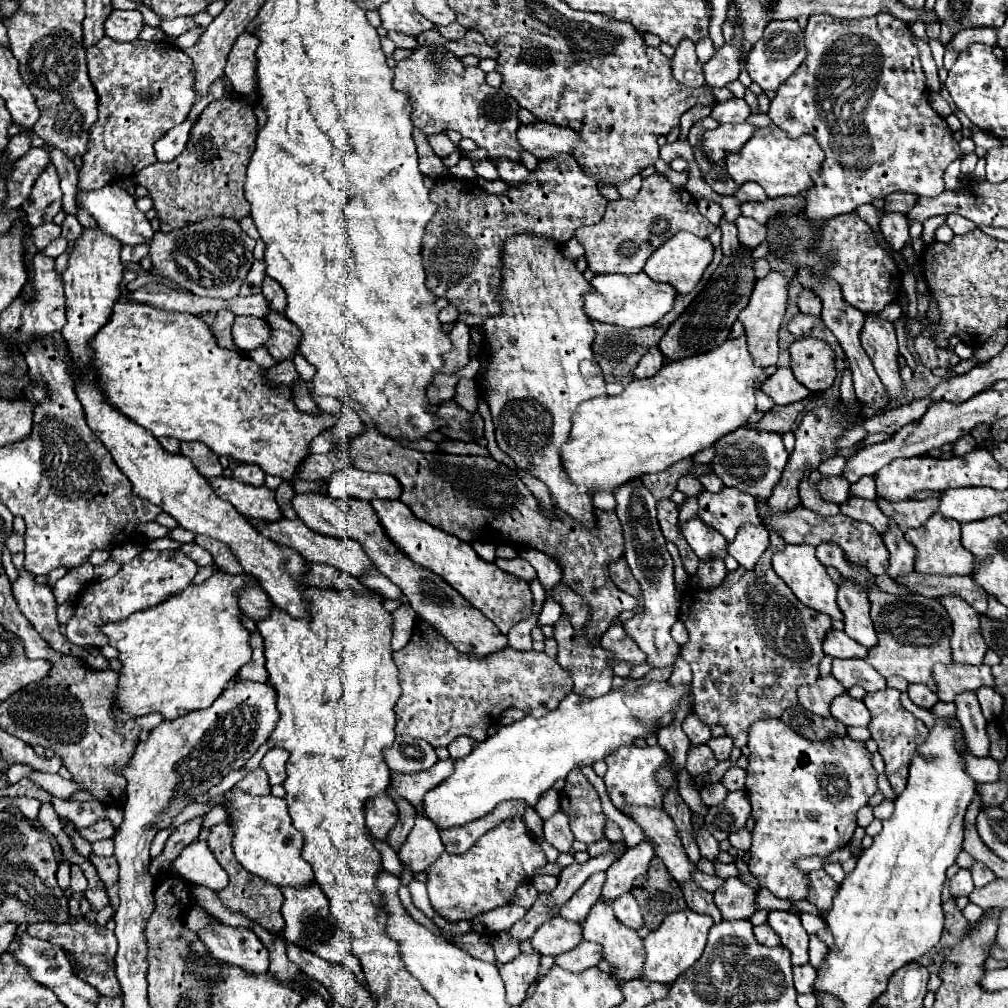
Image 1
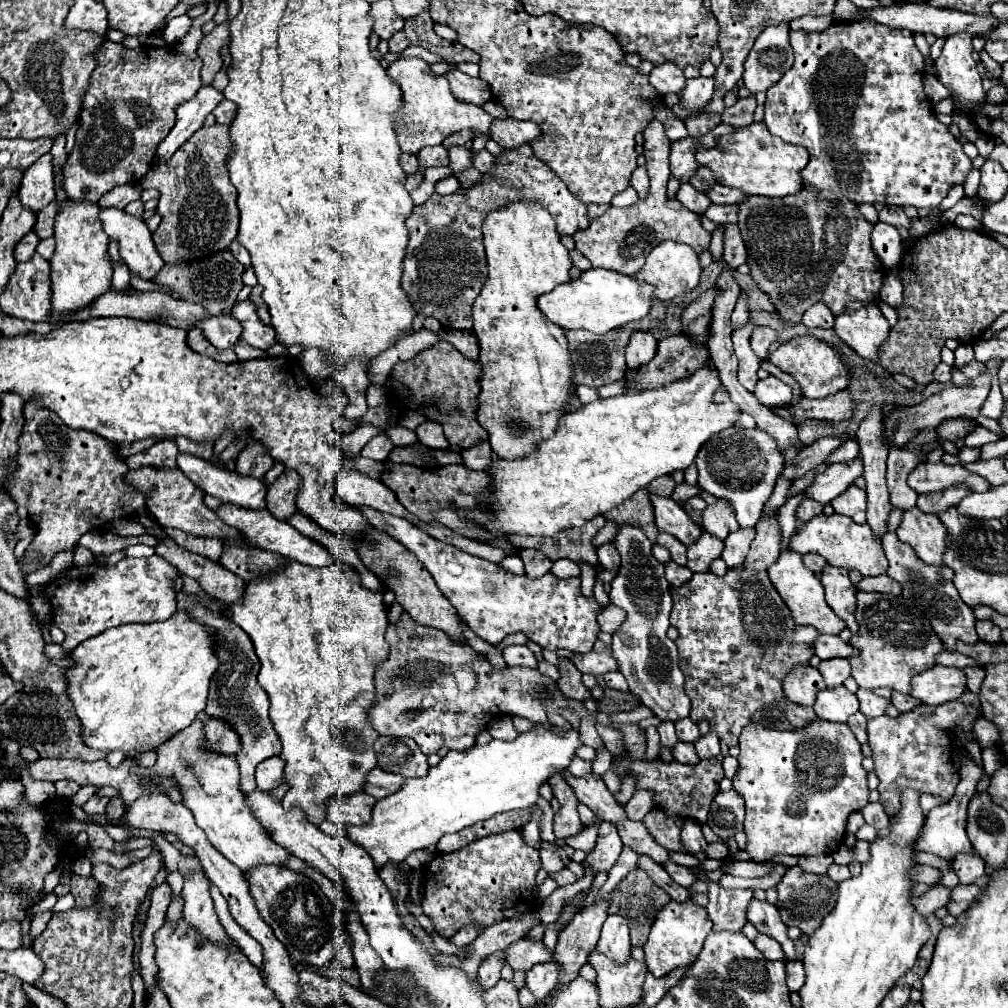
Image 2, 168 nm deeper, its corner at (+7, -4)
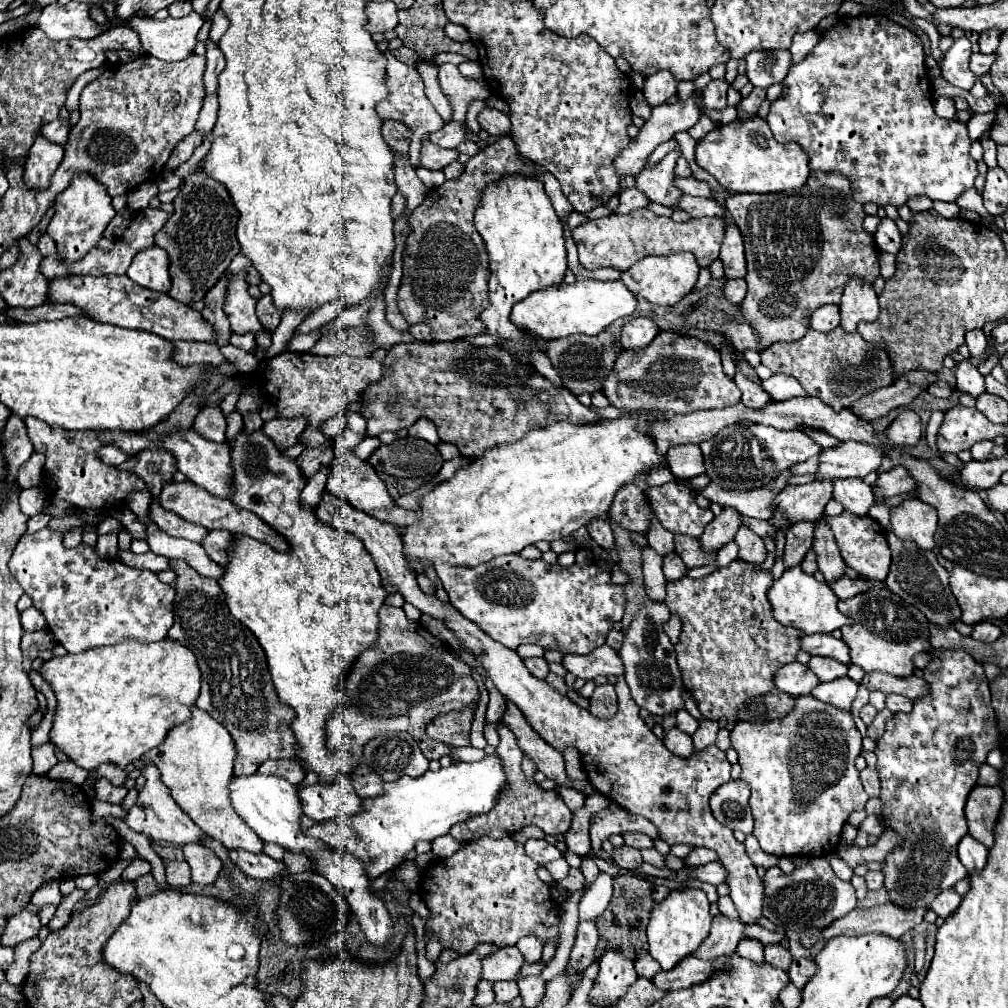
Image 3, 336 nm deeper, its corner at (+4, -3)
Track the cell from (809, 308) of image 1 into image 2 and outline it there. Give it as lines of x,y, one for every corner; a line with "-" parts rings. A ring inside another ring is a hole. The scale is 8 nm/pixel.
816,302
804,312
802,324
808,328
832,328
834,326
834,314
830,312
828,306
824,306
822,302

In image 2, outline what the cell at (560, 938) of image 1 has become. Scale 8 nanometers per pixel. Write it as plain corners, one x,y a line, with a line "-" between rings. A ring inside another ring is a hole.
528,938
514,942
504,954
504,962
512,970
524,970
524,972
528,972
532,966
548,962
548,960
552,960
552,954
546,950
546,946
542,942
534,942

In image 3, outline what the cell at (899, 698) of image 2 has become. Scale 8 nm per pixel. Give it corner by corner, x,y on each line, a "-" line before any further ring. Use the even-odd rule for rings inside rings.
895,693
895,695
887,695
885,705
887,705
891,711
895,711
895,713
899,713
899,711
909,713
909,711
913,709
913,701
907,699
907,697
903,697
903,695
897,695
897,693

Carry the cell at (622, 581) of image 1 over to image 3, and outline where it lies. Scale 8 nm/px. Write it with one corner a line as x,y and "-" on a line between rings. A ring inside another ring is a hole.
607,517
595,519
595,523
589,523
587,527
589,527
591,539
593,539
599,547
603,547
605,551
609,551
609,549
615,547
615,537
613,537
613,531
611,531
611,527
609,527
609,523
607,523

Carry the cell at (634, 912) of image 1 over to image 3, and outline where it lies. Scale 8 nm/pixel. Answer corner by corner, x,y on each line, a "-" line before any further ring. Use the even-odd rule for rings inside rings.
609,949
603,953
601,971
591,989
591,1001
599,1007
613,1005
623,997
623,991
637,979
637,971
633,967
633,959
625,957
617,949

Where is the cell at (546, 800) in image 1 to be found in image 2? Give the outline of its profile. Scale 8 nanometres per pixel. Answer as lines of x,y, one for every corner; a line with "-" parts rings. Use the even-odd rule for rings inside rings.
532,806
532,820
522,828
524,844
528,844
530,848
536,848
536,850
540,850
540,846
542,846
540,832
538,832
538,818
540,818
540,808

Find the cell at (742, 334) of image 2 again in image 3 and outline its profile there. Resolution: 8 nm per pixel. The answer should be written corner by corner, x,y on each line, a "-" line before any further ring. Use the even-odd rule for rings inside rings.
737,369
737,375
733,381
739,387
739,391
743,393
741,401
747,403
747,407
763,407
763,403
769,403
771,397
767,395
767,391
759,383
755,383
747,375
743,375
739,369

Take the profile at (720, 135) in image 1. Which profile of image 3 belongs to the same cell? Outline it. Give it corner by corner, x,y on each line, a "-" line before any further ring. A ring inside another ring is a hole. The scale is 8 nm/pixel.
673,149
665,155
661,163
657,163
653,169
643,169
637,175
635,187
641,189
651,201
657,201
667,207
675,207
681,199
681,191
675,185
675,165
681,157
681,149

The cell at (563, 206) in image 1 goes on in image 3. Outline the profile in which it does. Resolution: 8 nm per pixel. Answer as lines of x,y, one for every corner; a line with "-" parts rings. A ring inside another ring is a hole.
501,137
479,155
471,157
459,179
445,181
427,193
425,201
411,213
411,233
403,251
403,279
399,285
397,301
409,325
427,323
435,341
455,341
465,335
483,333
477,315
489,303
487,281
489,261
485,243
473,225
475,209
479,207
481,193
489,183
501,181
509,175
525,175
543,183
559,217
569,217
573,207
563,195
561,185
549,171
535,171
535,163
523,159
511,137

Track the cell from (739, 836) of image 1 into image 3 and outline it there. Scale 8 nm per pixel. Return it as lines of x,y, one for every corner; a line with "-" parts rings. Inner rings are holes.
695,847
691,851
691,855
687,855
685,859
685,865
705,865
705,863
711,863
711,861
717,861
717,853
711,851
711,849
705,849
705,847

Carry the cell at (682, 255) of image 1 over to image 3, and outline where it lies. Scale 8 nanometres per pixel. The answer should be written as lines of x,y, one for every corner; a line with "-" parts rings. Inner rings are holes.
687,251
669,253
669,255
647,255
641,261
637,261
629,271
621,275
621,281
639,297
645,297
647,301
655,305
675,305
681,301
687,293
693,291
699,277
699,265
695,257

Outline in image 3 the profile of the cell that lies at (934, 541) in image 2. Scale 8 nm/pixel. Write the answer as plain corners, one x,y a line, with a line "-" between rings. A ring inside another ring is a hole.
919,499
903,501
891,511
891,527
899,539
911,539
921,549
929,551
935,547
937,511

